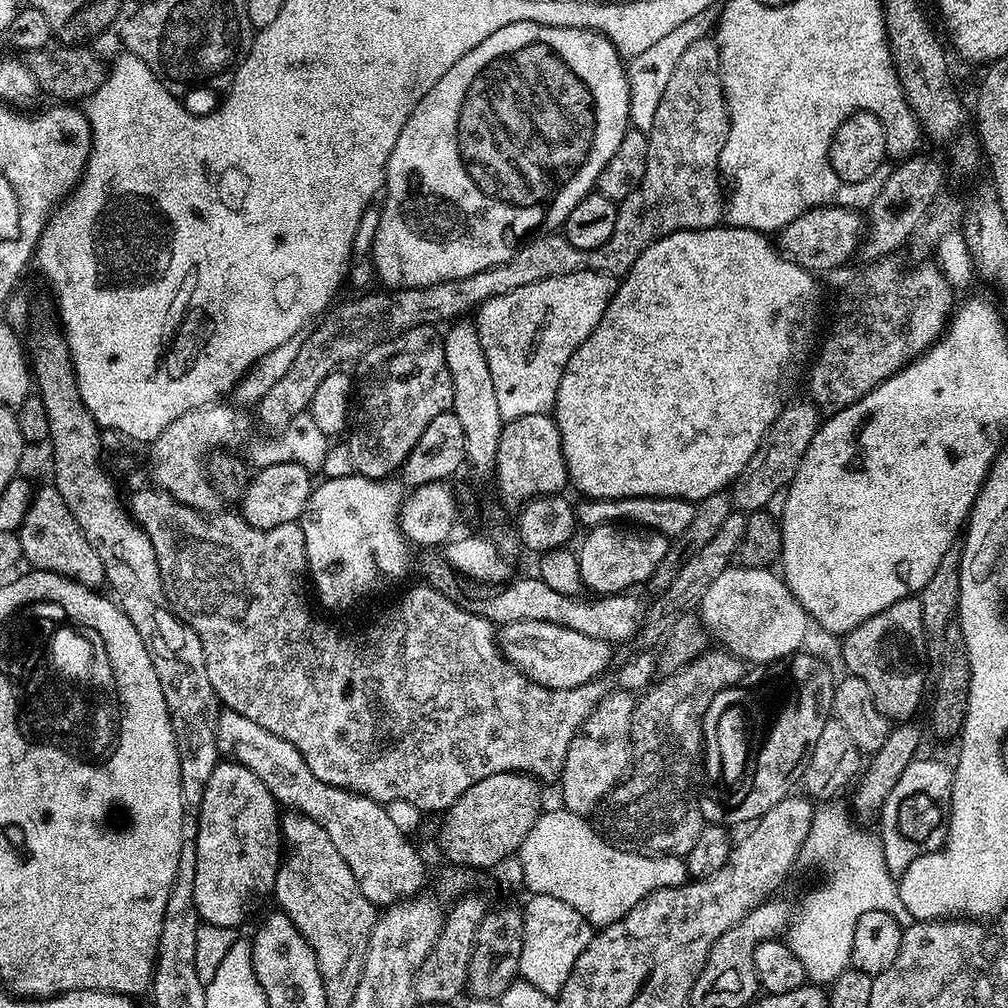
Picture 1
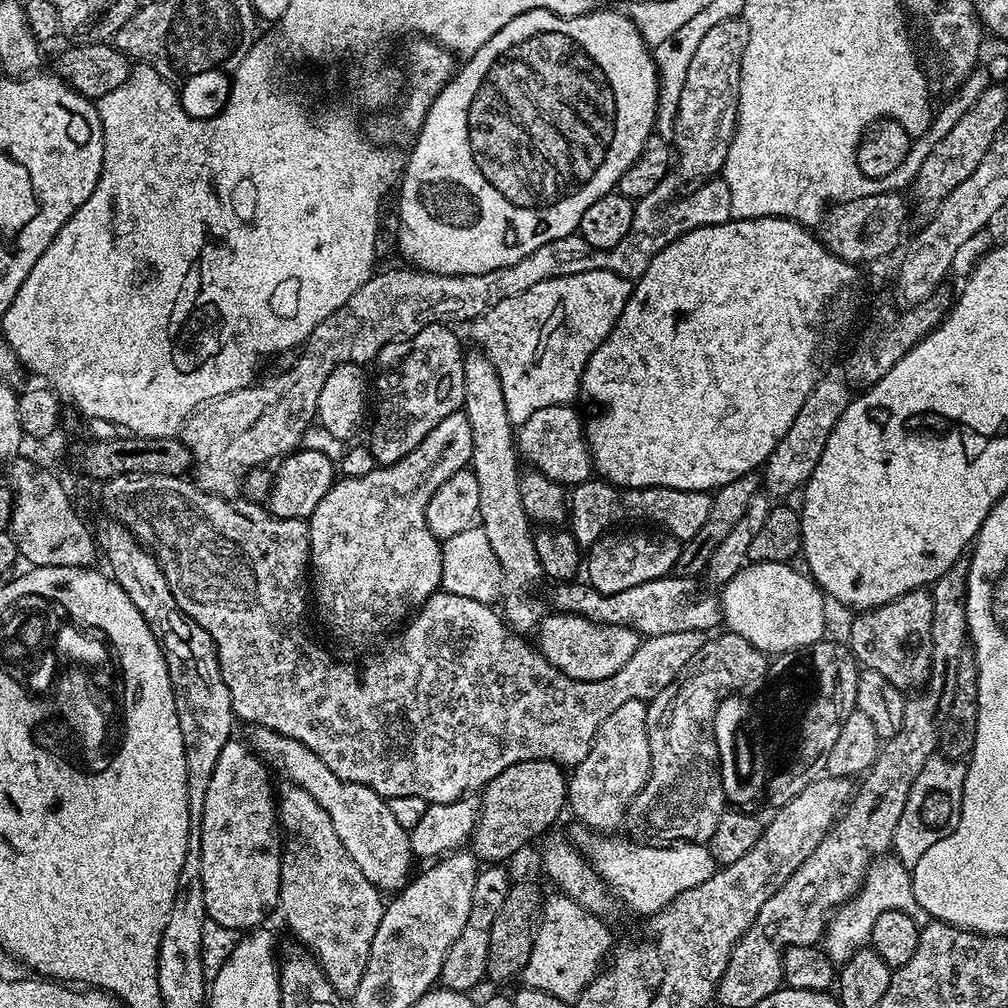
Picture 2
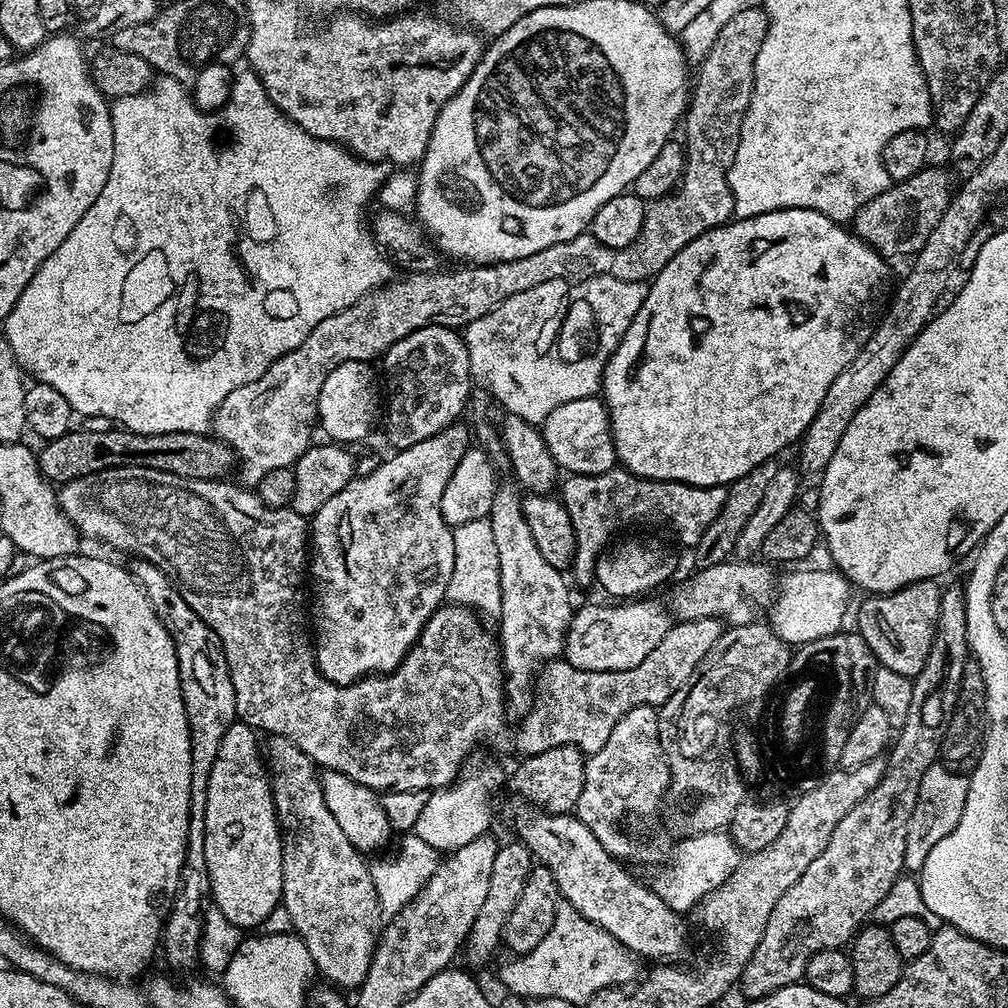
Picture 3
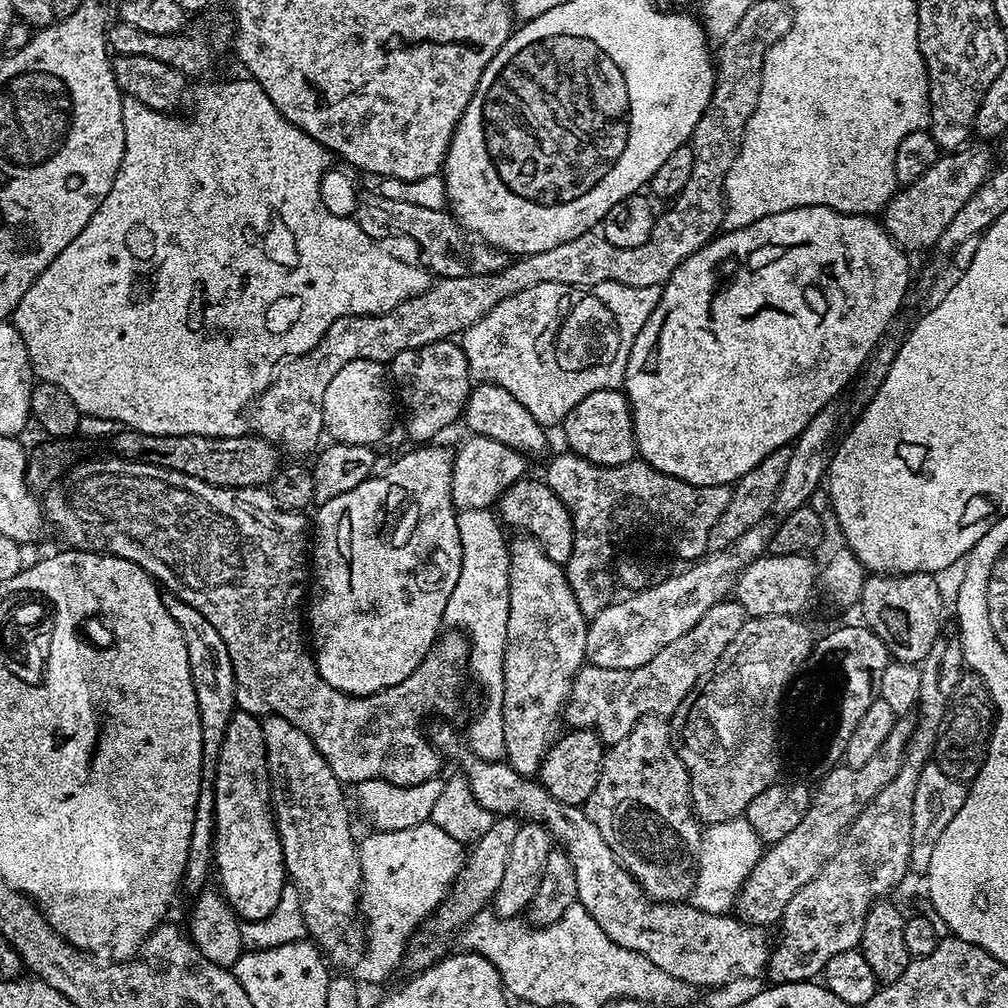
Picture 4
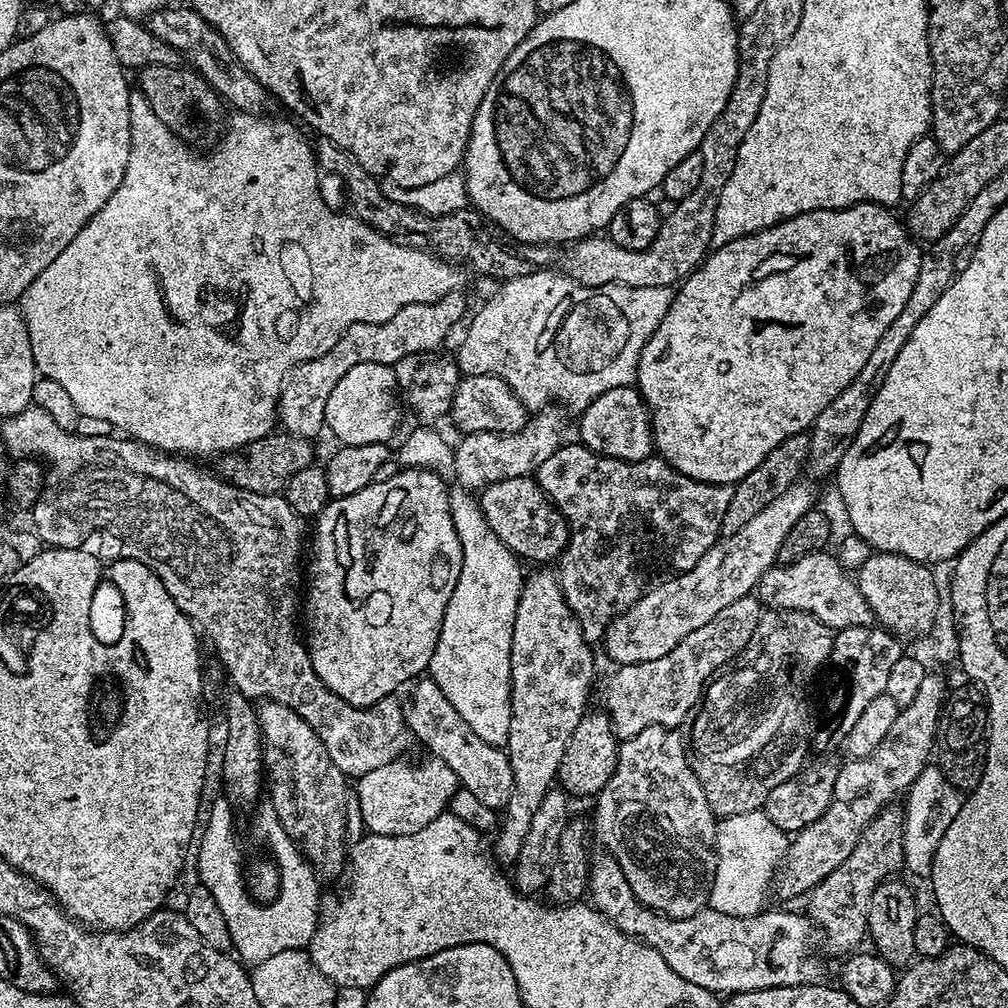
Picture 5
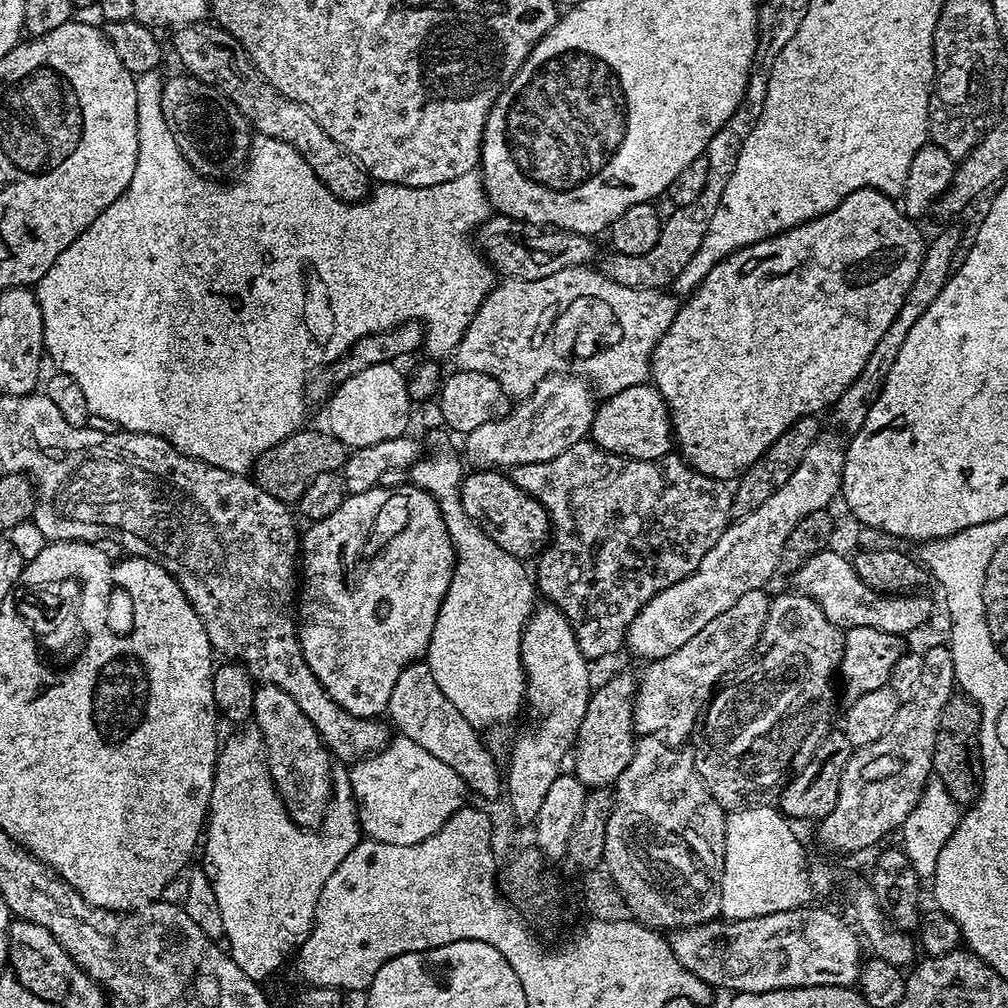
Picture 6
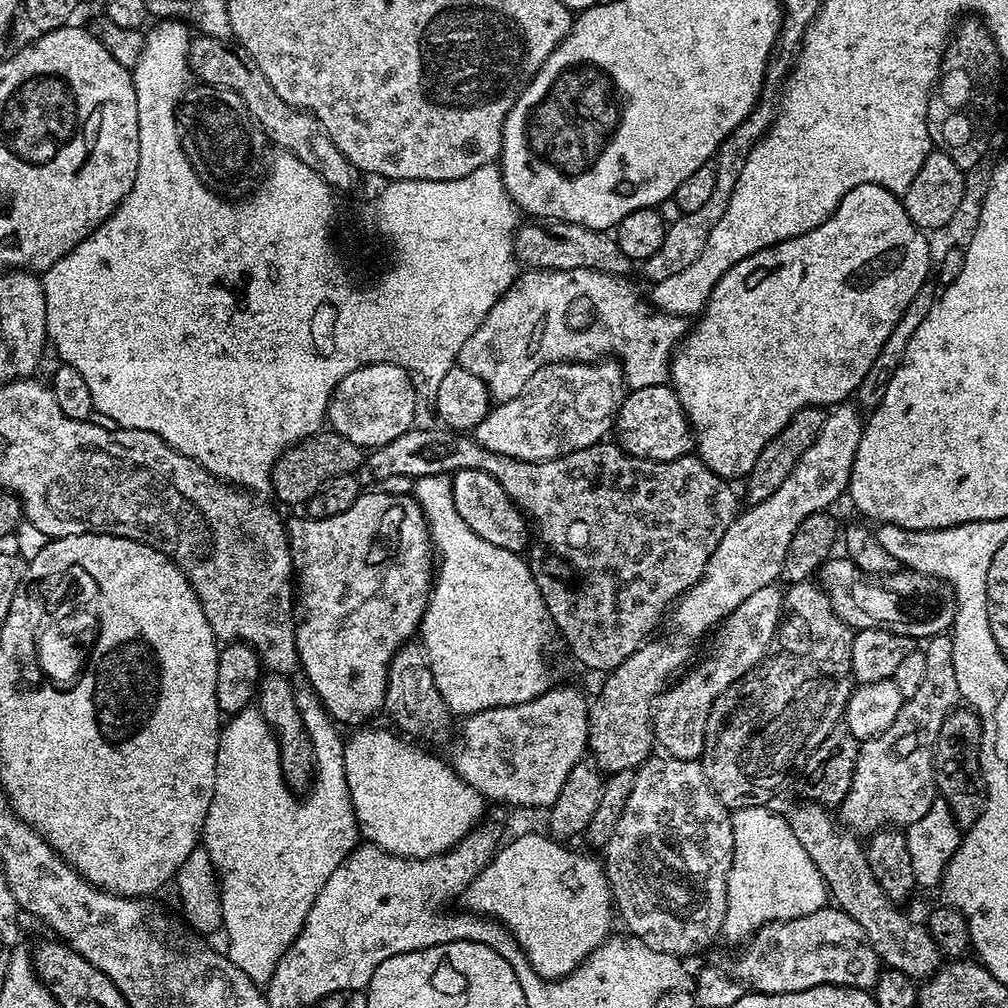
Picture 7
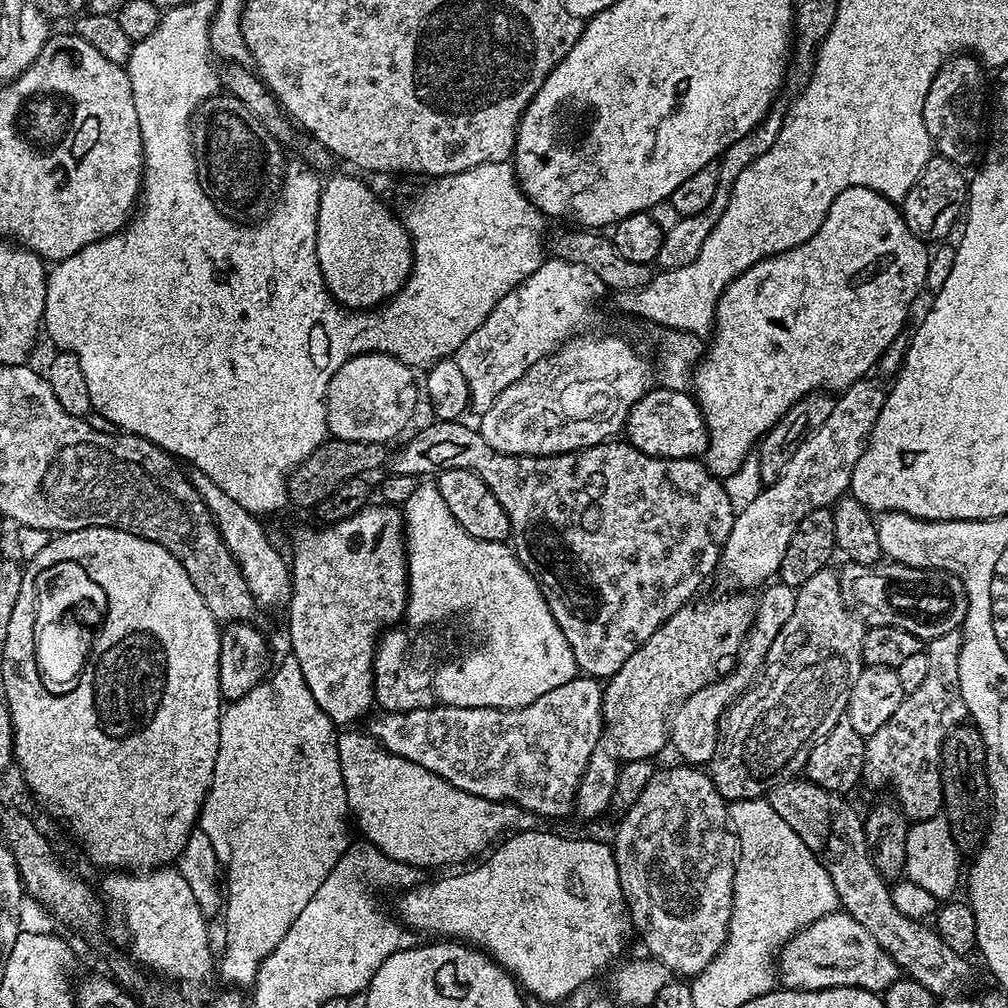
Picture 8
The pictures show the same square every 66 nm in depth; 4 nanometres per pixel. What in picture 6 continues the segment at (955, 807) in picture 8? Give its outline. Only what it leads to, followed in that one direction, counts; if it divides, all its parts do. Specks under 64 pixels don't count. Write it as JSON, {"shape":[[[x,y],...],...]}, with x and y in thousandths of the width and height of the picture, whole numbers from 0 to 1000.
{"shape":[[[946,688],[935,704],[931,728],[927,736],[925,765],[928,773],[942,784],[942,795],[953,800],[963,800],[972,791],[976,761],[972,755],[972,702],[963,692]]]}

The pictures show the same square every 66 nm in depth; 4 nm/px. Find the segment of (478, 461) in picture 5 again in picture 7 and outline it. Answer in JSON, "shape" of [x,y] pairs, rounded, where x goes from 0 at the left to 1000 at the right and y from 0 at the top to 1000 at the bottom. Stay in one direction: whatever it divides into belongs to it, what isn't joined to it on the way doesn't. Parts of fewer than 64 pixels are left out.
{"shape":[[[600,355],[594,359],[564,359],[563,361],[543,361],[536,365],[522,379],[515,393],[493,400],[478,415],[470,427],[472,438],[490,450],[502,450],[515,456],[549,456],[551,452],[561,452],[586,440],[594,440],[599,433],[608,428],[613,404],[611,385],[620,384],[618,368],[610,356]]]}

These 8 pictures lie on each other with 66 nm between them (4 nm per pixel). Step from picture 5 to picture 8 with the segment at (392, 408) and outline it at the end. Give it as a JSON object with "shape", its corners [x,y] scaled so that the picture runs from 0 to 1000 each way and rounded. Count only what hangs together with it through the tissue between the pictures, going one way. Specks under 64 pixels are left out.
{"shape":[[[364,349],[358,353],[348,353],[327,375],[323,403],[325,428],[332,436],[351,438],[375,438],[381,440],[389,437],[409,417],[413,409],[413,377],[410,366],[403,364],[389,353],[380,353],[378,349]]]}

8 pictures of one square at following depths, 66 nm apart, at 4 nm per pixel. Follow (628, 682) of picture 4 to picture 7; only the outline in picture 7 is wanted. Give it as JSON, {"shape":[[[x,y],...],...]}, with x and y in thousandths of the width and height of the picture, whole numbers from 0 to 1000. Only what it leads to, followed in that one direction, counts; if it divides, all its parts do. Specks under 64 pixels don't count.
{"shape":[[[773,578],[756,581],[756,585],[744,589],[744,593],[718,612],[709,624],[710,632],[706,635],[702,652],[695,659],[688,658],[652,690],[647,708],[647,725],[650,737],[654,741],[656,738],[659,741],[656,743],[662,749],[670,754],[694,754],[697,751],[702,709],[710,699],[710,693],[730,676],[737,675],[738,670],[745,667],[762,647],[779,608],[778,589],[779,584]]]}

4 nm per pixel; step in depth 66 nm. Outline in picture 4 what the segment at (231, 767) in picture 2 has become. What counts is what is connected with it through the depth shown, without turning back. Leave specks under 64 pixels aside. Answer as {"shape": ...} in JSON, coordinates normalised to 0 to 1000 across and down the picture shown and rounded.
{"shape":[[[233,705],[228,712],[228,720],[224,720],[224,732],[220,732],[218,746],[214,750],[214,791],[212,800],[214,801],[214,827],[212,830],[212,865],[218,868],[217,884],[226,895],[226,900],[234,906],[239,914],[259,913],[268,908],[274,902],[280,887],[284,883],[284,866],[282,864],[282,848],[278,838],[278,829],[274,826],[274,811],[270,801],[270,777],[266,771],[266,753],[264,752],[264,732],[262,731],[262,719],[259,711],[250,710],[247,706]]]}

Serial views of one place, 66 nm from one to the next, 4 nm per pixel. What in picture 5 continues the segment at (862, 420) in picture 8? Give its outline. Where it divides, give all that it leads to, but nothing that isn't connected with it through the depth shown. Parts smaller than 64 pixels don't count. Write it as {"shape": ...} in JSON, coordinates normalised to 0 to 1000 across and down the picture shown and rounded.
{"shape":[[[798,479],[785,480],[780,486],[780,490],[768,494],[768,498],[764,498],[764,502],[760,502],[760,506],[755,506],[747,516],[740,518],[740,522],[736,522],[736,526],[732,526],[732,530],[724,530],[711,536],[707,544],[700,546],[700,550],[696,550],[696,558],[692,558],[692,562],[688,562],[683,567],[671,569],[668,575],[657,576],[652,583],[644,582],[639,590],[633,593],[633,597],[629,597],[629,601],[621,604],[599,626],[597,642],[599,642],[600,649],[608,655],[608,660],[649,657],[649,653],[657,653],[657,649],[665,649],[665,645],[669,645],[669,641],[673,641],[673,637],[677,637],[677,633],[681,633],[681,629],[692,625],[692,621],[700,621],[700,617],[704,617],[704,613],[708,613],[708,609],[712,609],[712,605],[720,605],[720,601],[724,601],[724,597],[732,597],[732,593],[743,590],[754,578],[756,569],[771,559],[772,546],[776,542],[776,538],[780,538],[780,530],[784,530],[788,518],[792,518],[792,514],[796,514],[796,510],[807,507],[811,503],[808,482],[810,480]]]}

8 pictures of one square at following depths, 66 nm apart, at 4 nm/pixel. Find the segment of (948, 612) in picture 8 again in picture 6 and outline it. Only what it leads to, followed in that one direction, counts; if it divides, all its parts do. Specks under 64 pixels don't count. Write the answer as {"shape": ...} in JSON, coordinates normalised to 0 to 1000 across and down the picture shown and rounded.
{"shape":[[[818,546],[808,550],[784,573],[789,586],[803,591],[835,625],[841,623],[862,623],[865,627],[878,627],[881,631],[893,631],[913,623],[925,611],[925,595],[913,589],[876,589],[867,586],[855,573],[851,573],[844,555],[833,548]]]}

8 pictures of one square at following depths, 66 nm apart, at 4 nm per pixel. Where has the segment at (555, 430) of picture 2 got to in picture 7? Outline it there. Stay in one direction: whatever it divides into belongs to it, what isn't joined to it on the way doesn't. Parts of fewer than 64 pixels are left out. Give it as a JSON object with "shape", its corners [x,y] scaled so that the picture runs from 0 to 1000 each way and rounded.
{"shape":[[[663,381],[653,383],[637,383],[626,386],[624,393],[614,398],[609,418],[609,437],[618,448],[626,452],[642,456],[672,456],[674,452],[684,451],[688,444],[687,425],[683,422],[683,412],[677,407],[677,399],[673,399],[673,391]]]}

